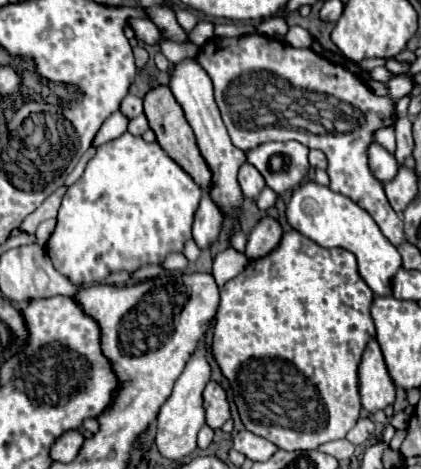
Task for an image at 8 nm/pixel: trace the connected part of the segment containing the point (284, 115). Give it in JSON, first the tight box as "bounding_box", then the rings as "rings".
{"bounding_box":[198,35,404,245],"rings":[[[242,35],[242,37],[224,37],[224,39],[210,39],[204,47],[198,51],[198,61],[208,71],[212,83],[214,83],[214,97],[220,107],[224,125],[230,133],[232,143],[238,149],[250,151],[262,143],[268,141],[300,141],[310,149],[324,151],[328,159],[328,175],[330,175],[330,189],[334,193],[350,197],[354,203],[358,203],[362,209],[366,209],[372,219],[378,223],[380,231],[392,241],[392,245],[402,245],[404,229],[400,215],[390,207],[388,197],[384,193],[382,181],[378,181],[370,167],[366,151],[372,143],[372,135],[388,125],[394,125],[398,119],[396,103],[384,95],[378,97],[360,75],[350,73],[344,65],[332,63],[326,57],[318,55],[312,49],[294,49],[278,39],[270,39],[266,35]]]}

